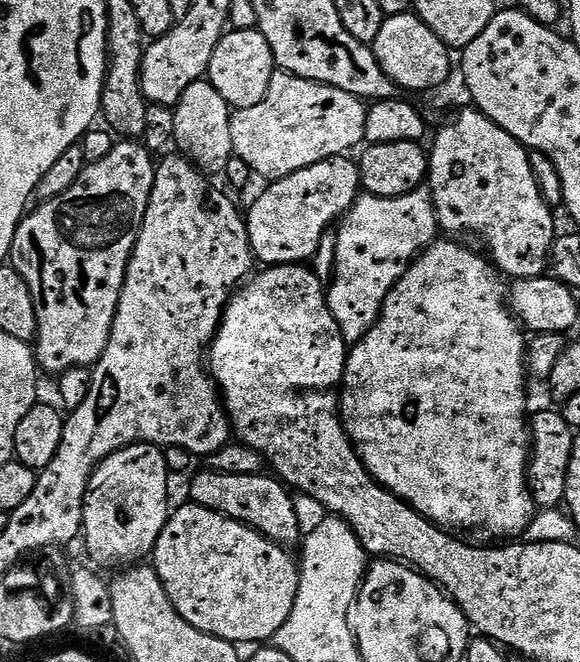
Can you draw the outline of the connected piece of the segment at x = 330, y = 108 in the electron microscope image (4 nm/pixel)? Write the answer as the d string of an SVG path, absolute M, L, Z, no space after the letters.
M278 70L270 78L266 98L258 106L231 113L234 156L246 162L257 177L265 176L268 182L281 180L306 166L351 153L351 148L359 149L365 143L365 101L344 88L320 83L319 79Z

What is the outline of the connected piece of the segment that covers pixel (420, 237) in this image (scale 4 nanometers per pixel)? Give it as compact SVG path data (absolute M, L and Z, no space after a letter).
M421 186L398 198L357 195L352 209L339 221L332 284L330 280L326 295L330 314L334 314L334 322L338 322L338 330L342 330L342 338L350 346L370 334L394 285L413 260L437 239L436 204L426 189Z

